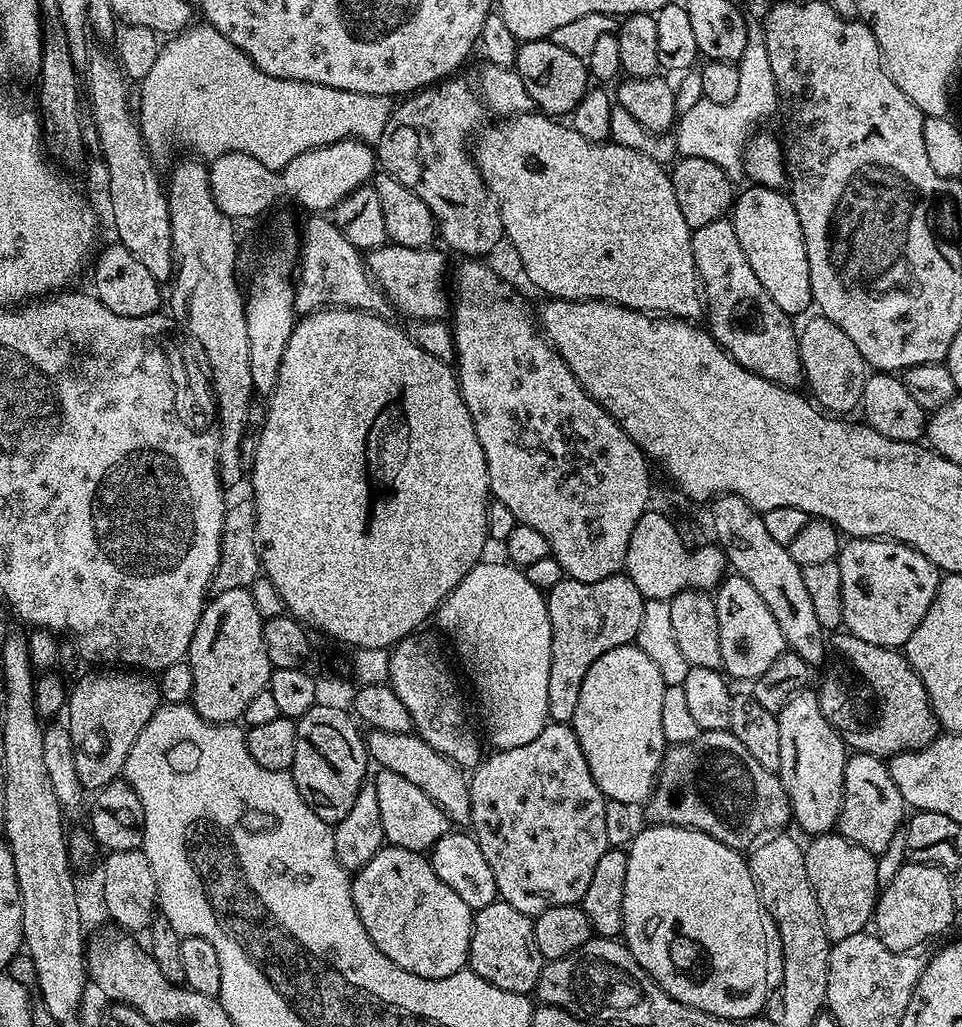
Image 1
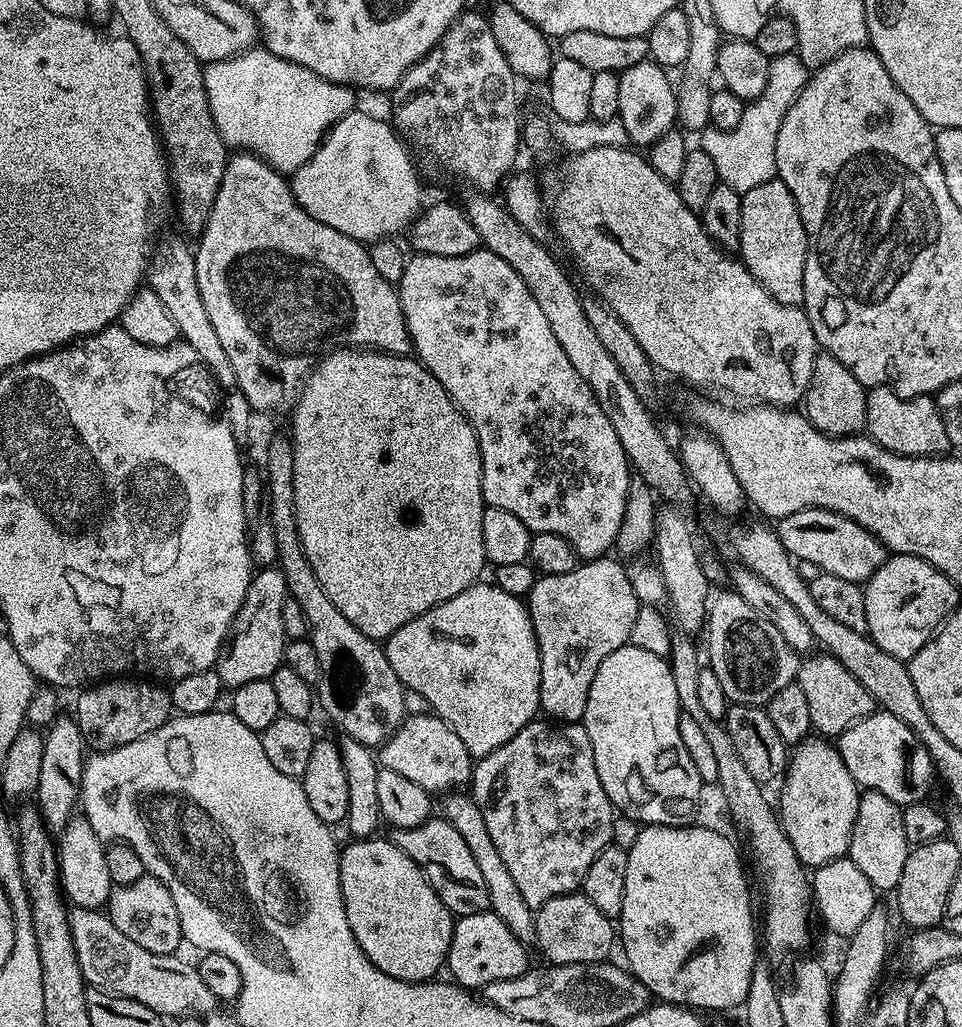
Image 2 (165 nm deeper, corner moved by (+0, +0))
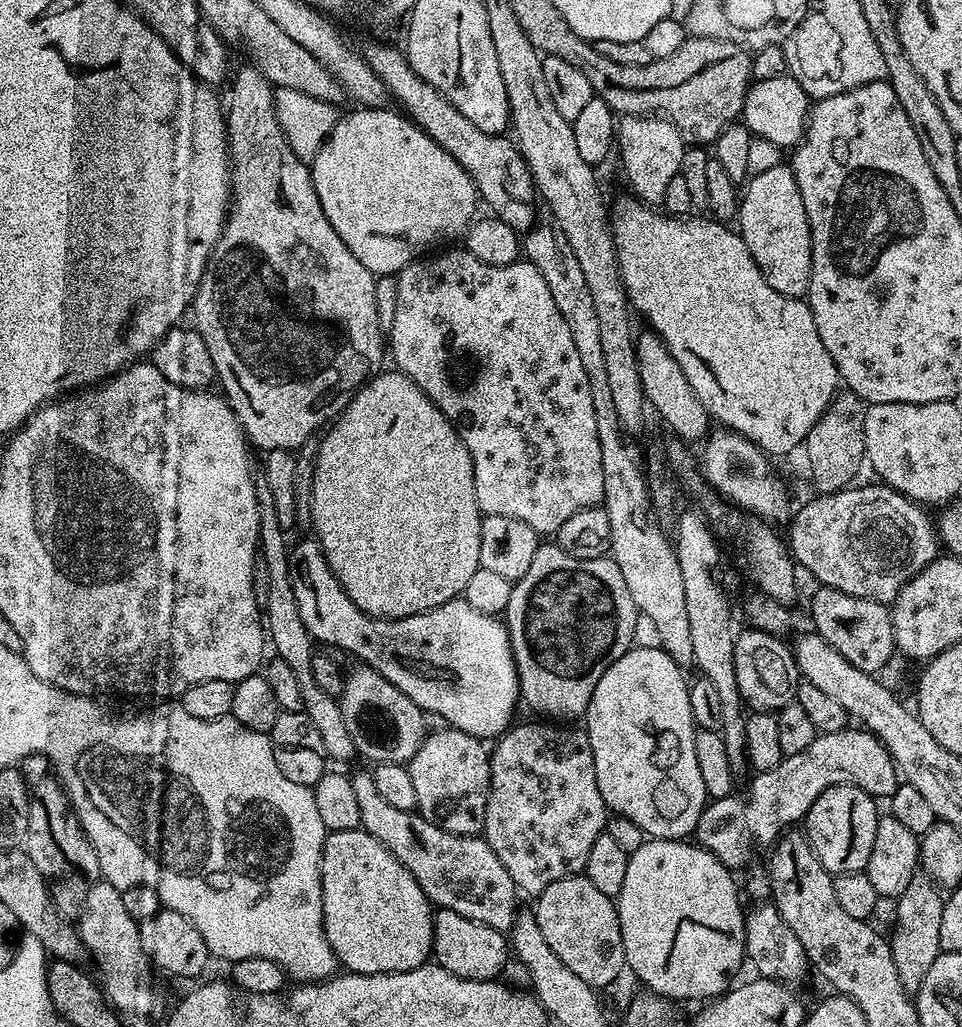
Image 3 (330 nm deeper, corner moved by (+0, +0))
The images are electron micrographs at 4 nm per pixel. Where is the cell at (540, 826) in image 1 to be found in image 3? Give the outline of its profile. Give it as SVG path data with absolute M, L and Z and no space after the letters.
M556 722L540 723L544 724L517 723L495 741L496 749L493 747L490 752L490 790L482 833L490 850L498 854L498 862L502 862L510 878L514 878L517 889L531 894L546 890L546 886L558 882L558 878L581 875L590 849L606 830L610 815L602 790L598 790L587 731L583 727L561 726Z

